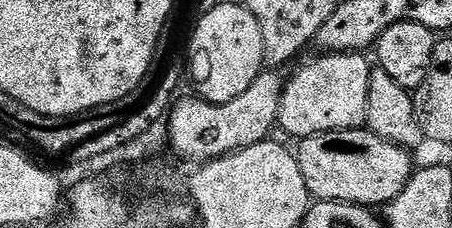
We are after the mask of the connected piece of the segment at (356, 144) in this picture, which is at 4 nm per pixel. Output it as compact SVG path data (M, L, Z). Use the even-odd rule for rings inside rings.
M366 127L318 133L302 138L298 145L295 164L315 201L385 207L401 195L413 172L412 154L404 146L386 141Z

